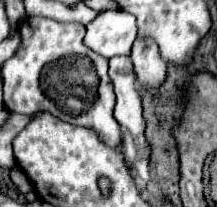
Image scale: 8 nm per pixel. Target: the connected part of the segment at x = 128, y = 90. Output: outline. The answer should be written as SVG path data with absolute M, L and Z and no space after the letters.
M124 55L112 57L108 73L110 73L110 79L114 83L114 91L116 91L114 119L124 129L124 133L134 139L136 159L146 159L148 151L138 139L144 133L144 119L142 119L140 95L136 91L136 75L132 71L132 61Z

